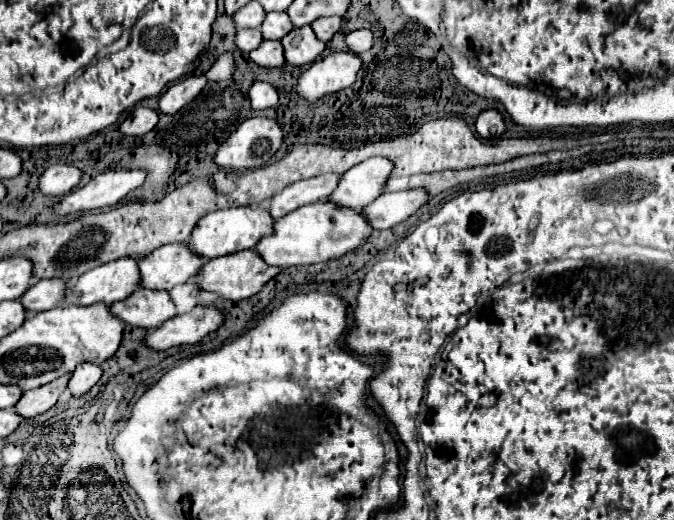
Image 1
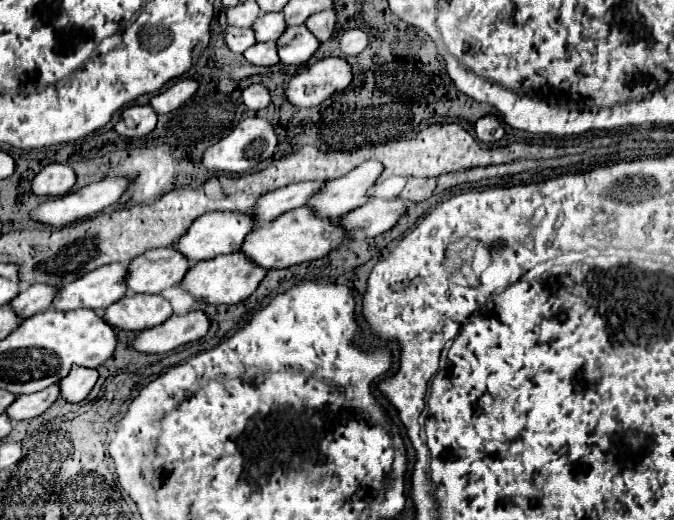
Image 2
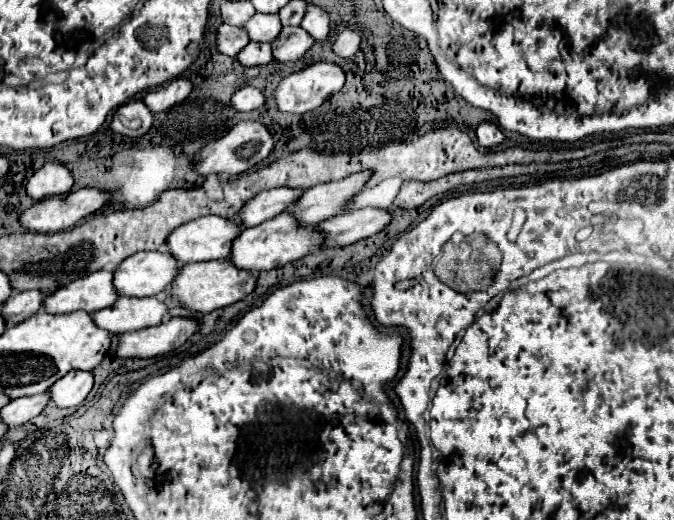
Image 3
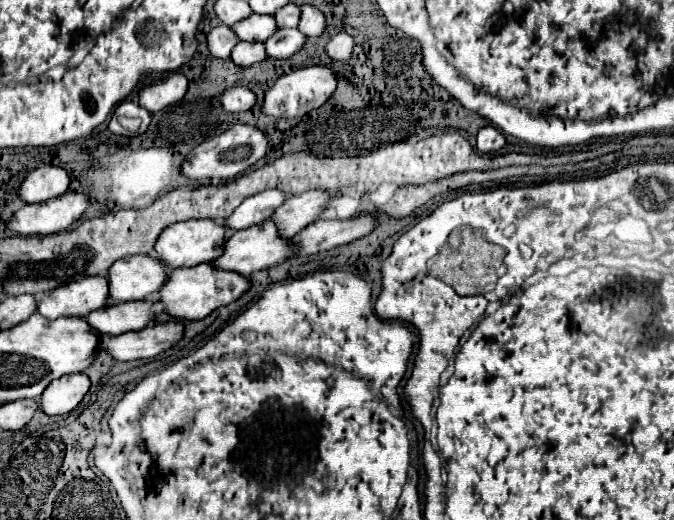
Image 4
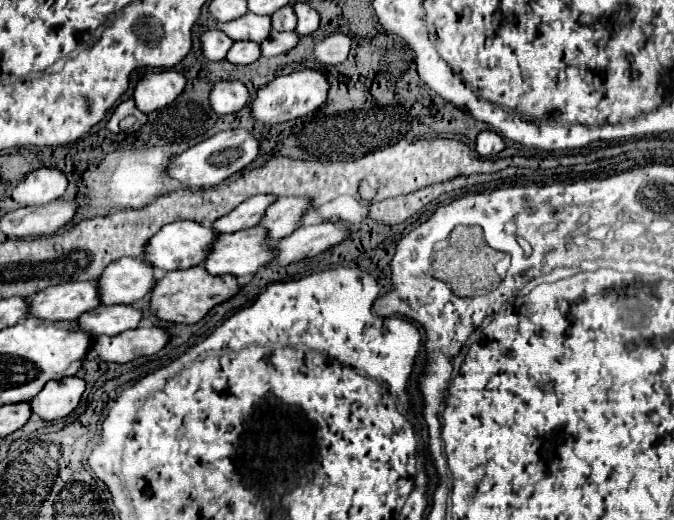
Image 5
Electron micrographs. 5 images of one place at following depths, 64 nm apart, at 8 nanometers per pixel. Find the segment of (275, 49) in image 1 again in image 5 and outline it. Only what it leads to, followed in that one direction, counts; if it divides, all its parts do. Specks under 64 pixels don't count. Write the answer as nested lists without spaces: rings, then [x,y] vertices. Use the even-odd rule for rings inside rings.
[[[234,42],[234,46],[230,48],[226,60],[230,60],[232,64],[252,64],[260,58],[260,46],[252,44],[252,42]]]

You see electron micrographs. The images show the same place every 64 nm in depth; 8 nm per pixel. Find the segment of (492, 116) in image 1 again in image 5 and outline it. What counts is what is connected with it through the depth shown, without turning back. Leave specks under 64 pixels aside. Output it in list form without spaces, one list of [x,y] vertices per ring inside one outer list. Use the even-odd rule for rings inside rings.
[[[484,130],[484,132],[478,134],[478,138],[476,138],[476,152],[480,156],[484,156],[484,158],[486,156],[494,156],[494,154],[498,154],[502,150],[504,150],[504,140],[502,140],[500,134],[496,134],[492,130]]]

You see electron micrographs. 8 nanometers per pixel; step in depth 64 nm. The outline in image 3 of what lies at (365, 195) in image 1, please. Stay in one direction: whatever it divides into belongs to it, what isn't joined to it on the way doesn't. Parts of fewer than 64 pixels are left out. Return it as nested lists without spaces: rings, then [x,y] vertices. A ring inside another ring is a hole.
[[[364,170],[336,182],[326,182],[326,184],[318,184],[316,188],[308,188],[302,194],[302,198],[288,208],[288,212],[296,214],[306,226],[320,224],[346,210],[350,200],[364,188],[370,176],[372,170]]]

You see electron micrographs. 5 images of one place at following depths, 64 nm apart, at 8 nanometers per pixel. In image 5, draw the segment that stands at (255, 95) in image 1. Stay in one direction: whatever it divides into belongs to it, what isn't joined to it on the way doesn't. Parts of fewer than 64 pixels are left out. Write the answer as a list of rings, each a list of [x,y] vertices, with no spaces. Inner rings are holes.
[[[238,80],[216,82],[212,88],[212,94],[210,94],[210,102],[212,102],[212,110],[216,114],[232,114],[232,112],[238,112],[244,106],[248,106],[250,92]]]

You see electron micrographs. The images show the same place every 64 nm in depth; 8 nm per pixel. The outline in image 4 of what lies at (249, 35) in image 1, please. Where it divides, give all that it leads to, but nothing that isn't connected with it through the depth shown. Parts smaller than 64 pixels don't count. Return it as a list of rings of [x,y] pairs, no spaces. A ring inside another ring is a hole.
[[[216,26],[210,34],[208,34],[208,48],[212,52],[212,56],[216,58],[230,58],[232,48],[236,46],[236,34],[228,28],[228,26]]]

